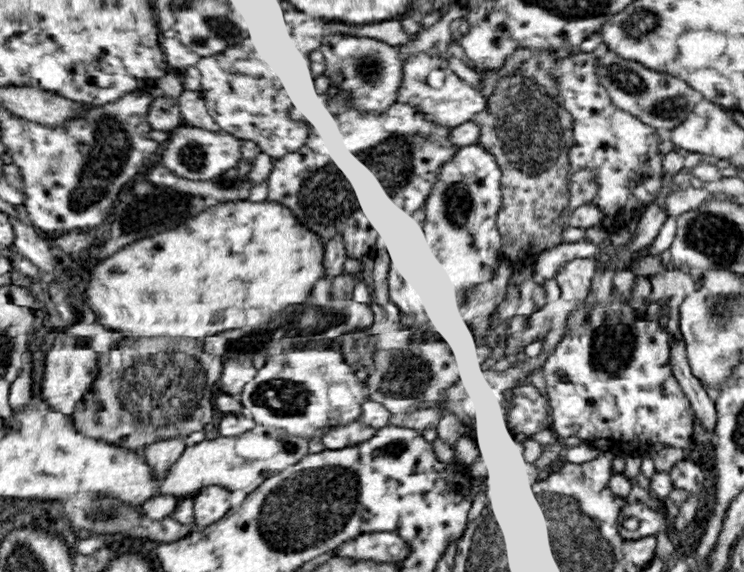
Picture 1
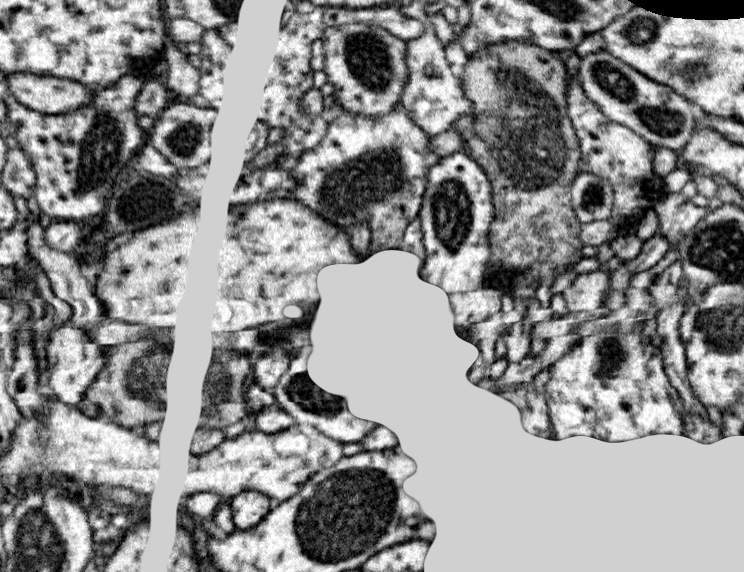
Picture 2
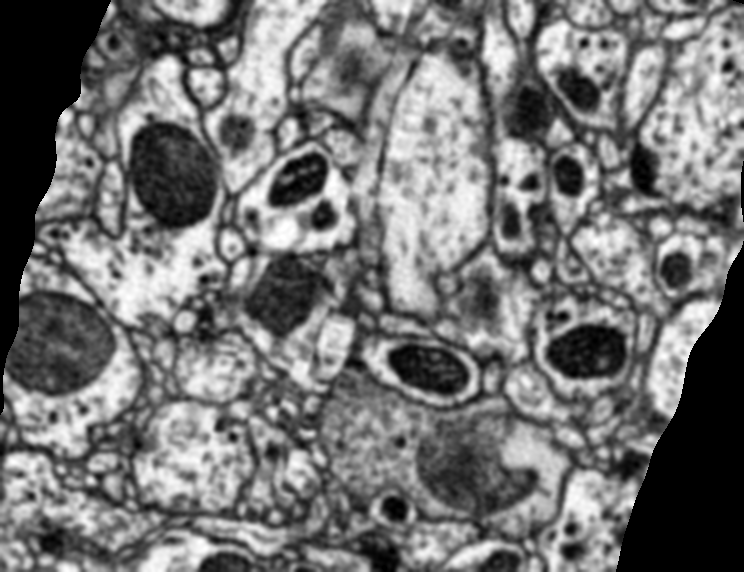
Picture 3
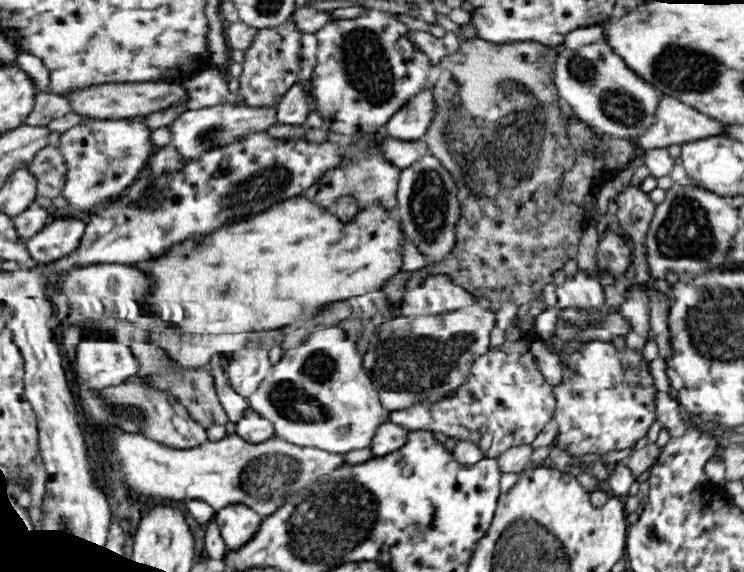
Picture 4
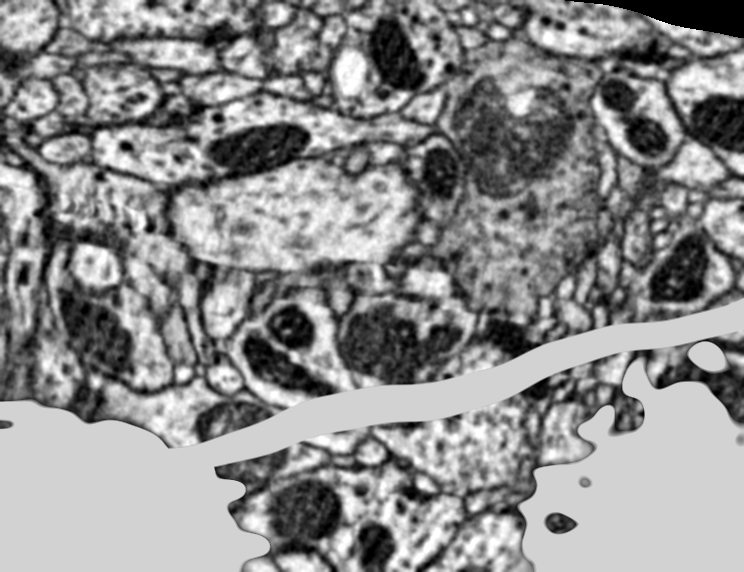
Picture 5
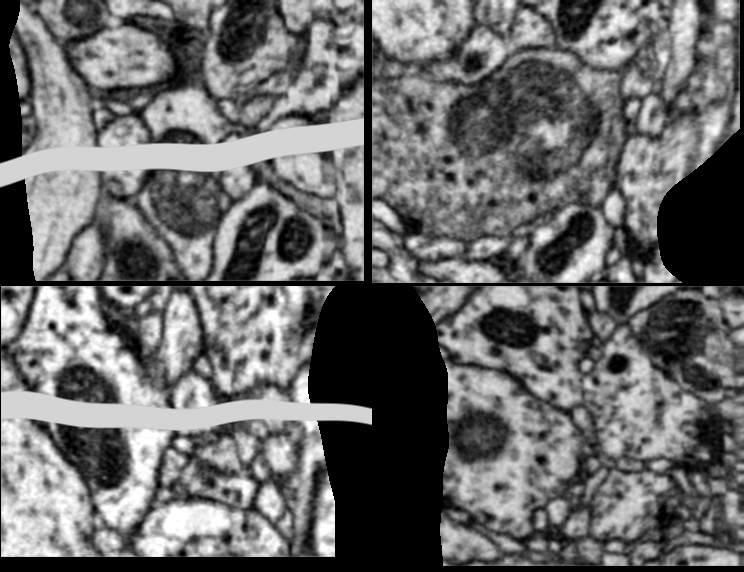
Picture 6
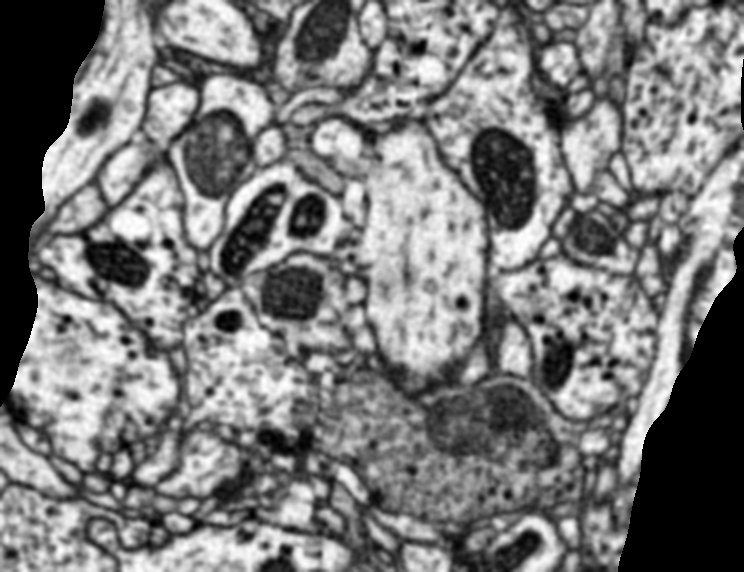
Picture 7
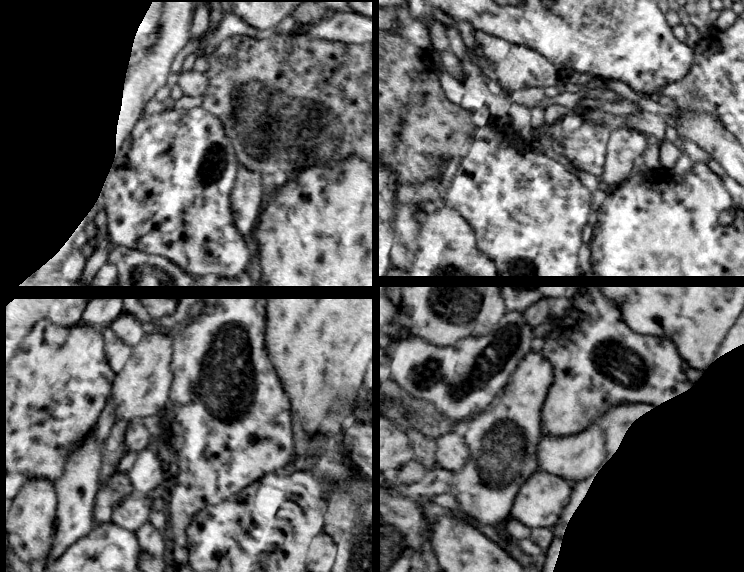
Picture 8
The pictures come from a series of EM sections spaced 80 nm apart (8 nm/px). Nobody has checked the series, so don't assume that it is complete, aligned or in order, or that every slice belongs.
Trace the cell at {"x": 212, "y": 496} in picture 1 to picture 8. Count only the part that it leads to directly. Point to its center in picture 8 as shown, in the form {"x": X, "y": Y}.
{"x": 540, "y": 503}

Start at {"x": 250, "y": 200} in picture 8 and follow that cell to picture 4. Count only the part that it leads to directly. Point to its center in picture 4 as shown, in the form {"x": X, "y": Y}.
{"x": 412, "y": 122}

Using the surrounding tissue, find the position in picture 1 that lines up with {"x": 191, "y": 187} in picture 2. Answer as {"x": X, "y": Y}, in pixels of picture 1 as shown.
{"x": 203, "y": 194}

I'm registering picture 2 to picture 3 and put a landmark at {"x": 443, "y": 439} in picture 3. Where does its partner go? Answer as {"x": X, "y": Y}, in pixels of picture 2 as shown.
{"x": 510, "y": 171}

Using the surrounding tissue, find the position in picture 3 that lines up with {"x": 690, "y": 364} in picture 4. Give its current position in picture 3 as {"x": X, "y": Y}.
{"x": 202, "y": 544}

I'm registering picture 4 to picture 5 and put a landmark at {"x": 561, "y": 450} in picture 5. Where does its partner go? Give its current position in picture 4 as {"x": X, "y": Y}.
{"x": 590, "y": 399}

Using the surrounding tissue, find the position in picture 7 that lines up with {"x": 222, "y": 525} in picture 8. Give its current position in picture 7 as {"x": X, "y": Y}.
{"x": 471, "y": 35}

